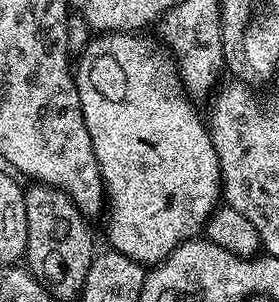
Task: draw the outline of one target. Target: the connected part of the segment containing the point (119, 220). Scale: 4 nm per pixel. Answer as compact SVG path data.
M126 31L124 33L102 33L90 40L87 48L79 54L78 63L75 65L75 76L77 78L77 90L79 91L79 103L83 107L83 119L87 123L87 135L91 135L91 143L95 147L95 159L101 168L101 178L105 184L107 194L107 213L109 209L109 241L116 252L135 259L146 267L152 267L159 261L164 261L175 247L179 247L183 241L194 240L209 224L213 210L218 208L223 197L223 186L221 183L221 164L219 155L215 151L213 137L209 134L203 117L197 114L197 109L192 100L187 96L183 82L179 76L174 58L170 52L161 47L157 41L149 37L141 37L140 32Z

